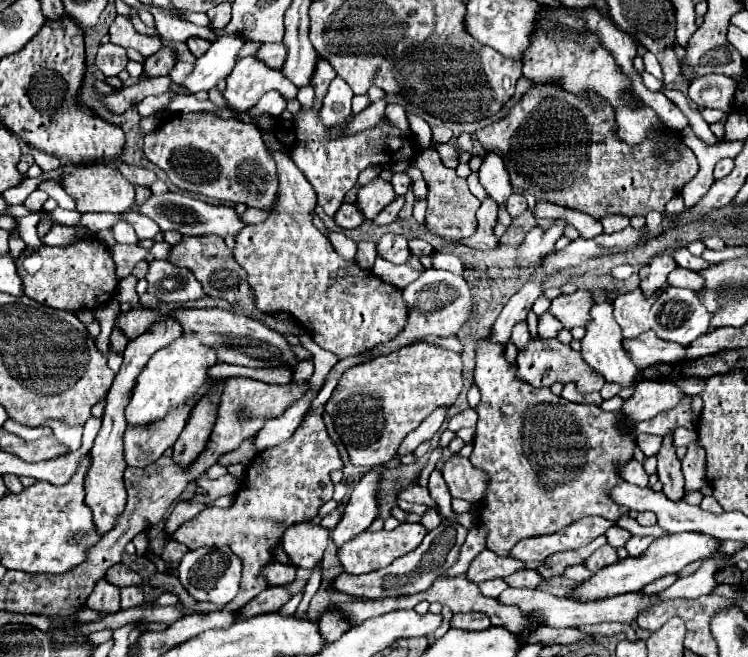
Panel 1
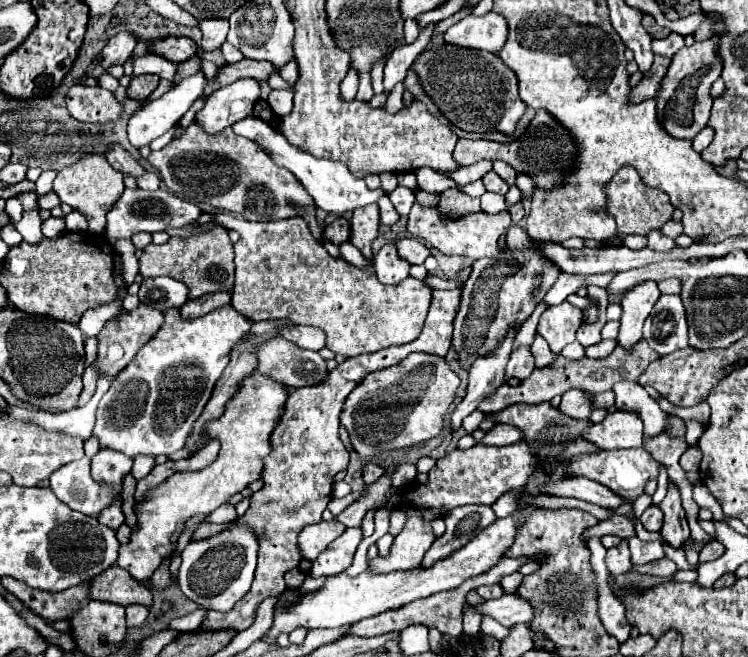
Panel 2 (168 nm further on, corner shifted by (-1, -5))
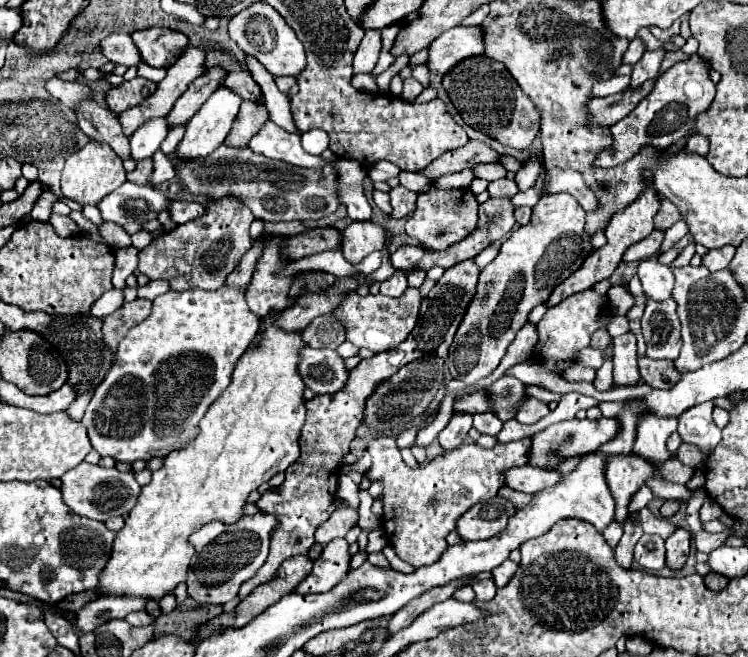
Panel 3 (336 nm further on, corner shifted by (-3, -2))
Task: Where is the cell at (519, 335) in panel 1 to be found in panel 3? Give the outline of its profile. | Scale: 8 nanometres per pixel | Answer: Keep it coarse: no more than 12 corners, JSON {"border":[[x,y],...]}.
{"border":[[503,375],[485,389],[493,413],[507,423],[525,397],[525,385]]}

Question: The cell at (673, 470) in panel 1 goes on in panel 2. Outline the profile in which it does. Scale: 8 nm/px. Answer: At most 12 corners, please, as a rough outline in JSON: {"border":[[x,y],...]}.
{"border":[[669,482],[663,510],[663,538],[681,546],[689,524],[679,490]]}

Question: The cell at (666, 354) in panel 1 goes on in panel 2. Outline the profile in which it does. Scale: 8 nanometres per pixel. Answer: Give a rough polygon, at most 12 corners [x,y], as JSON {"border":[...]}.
{"border":[[643,338],[601,360],[535,368],[519,386],[501,385],[481,412],[549,402],[571,388],[599,394],[637,382],[657,358]]}

